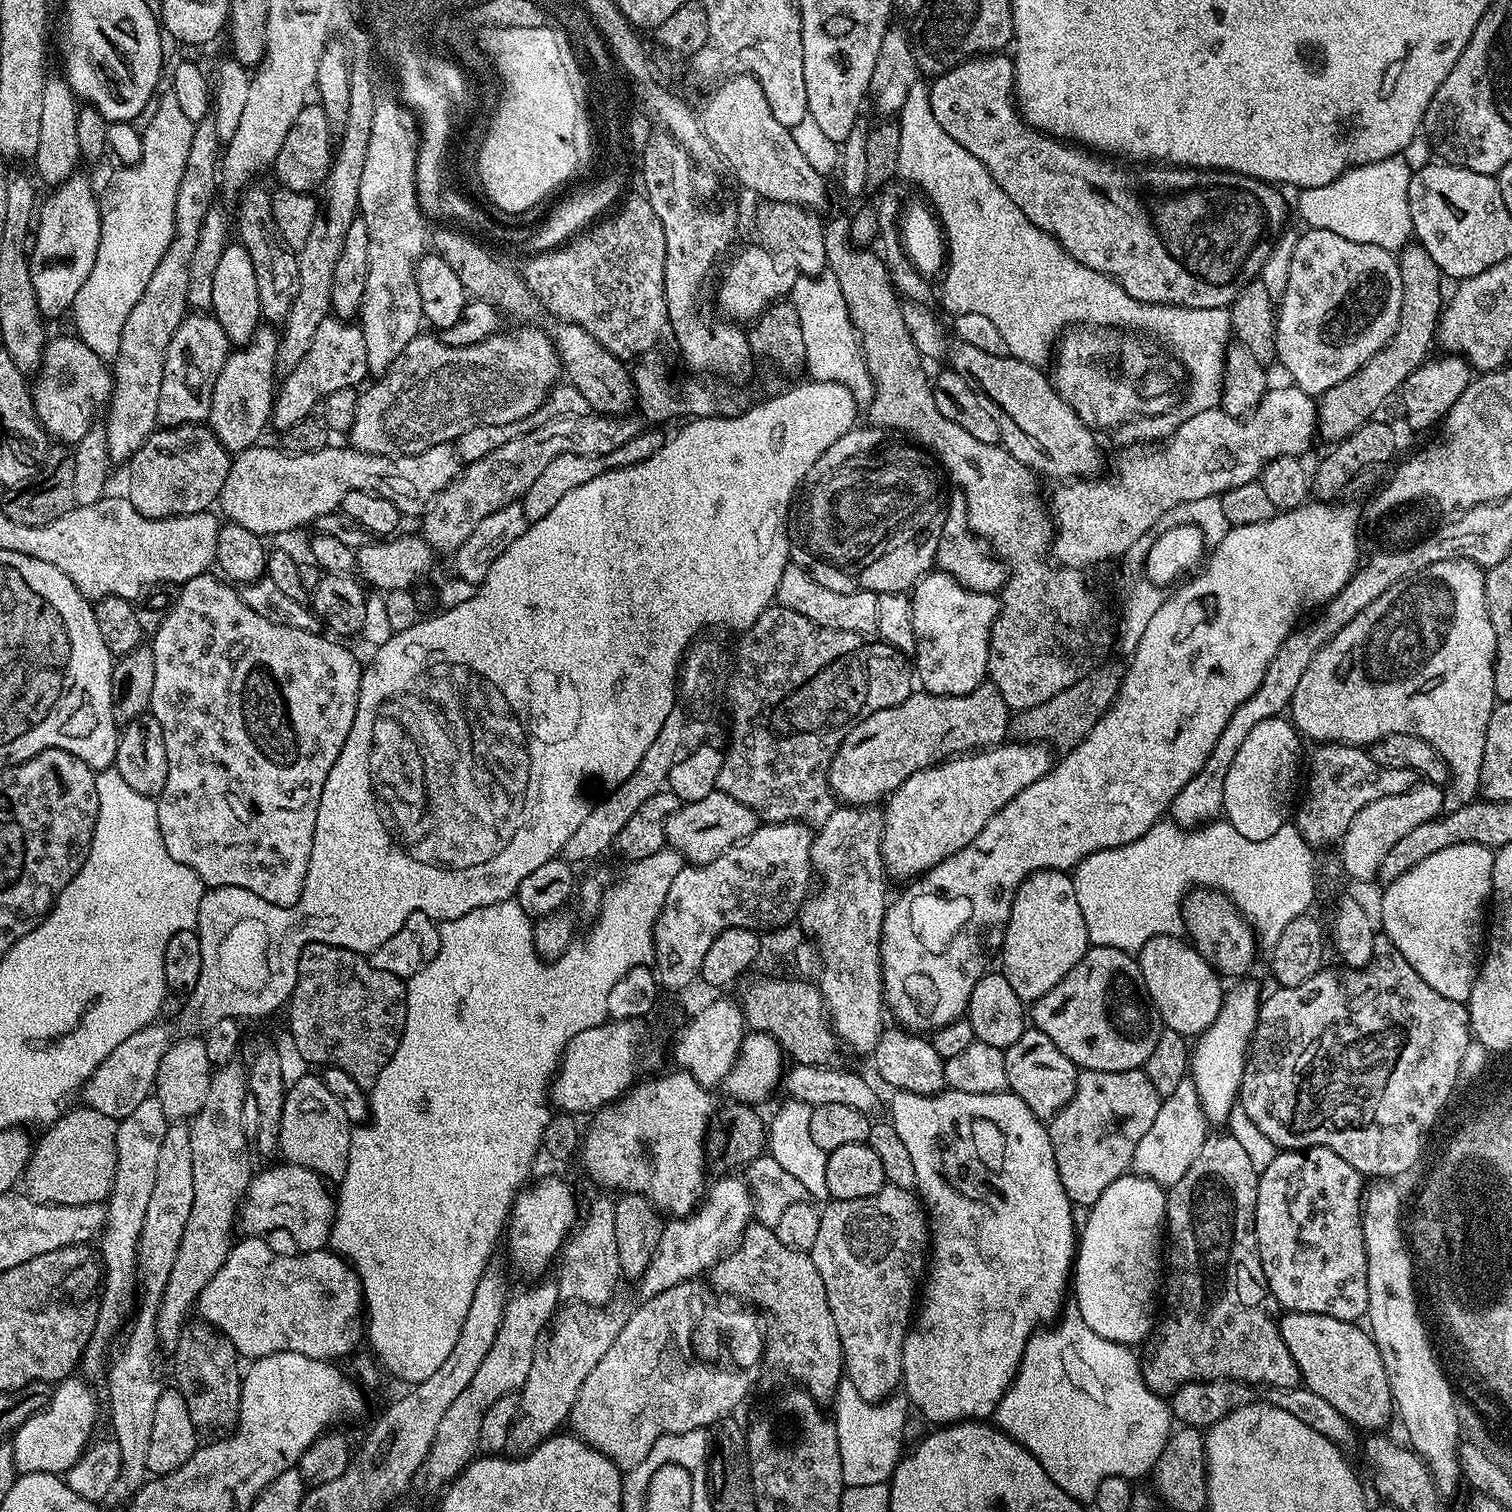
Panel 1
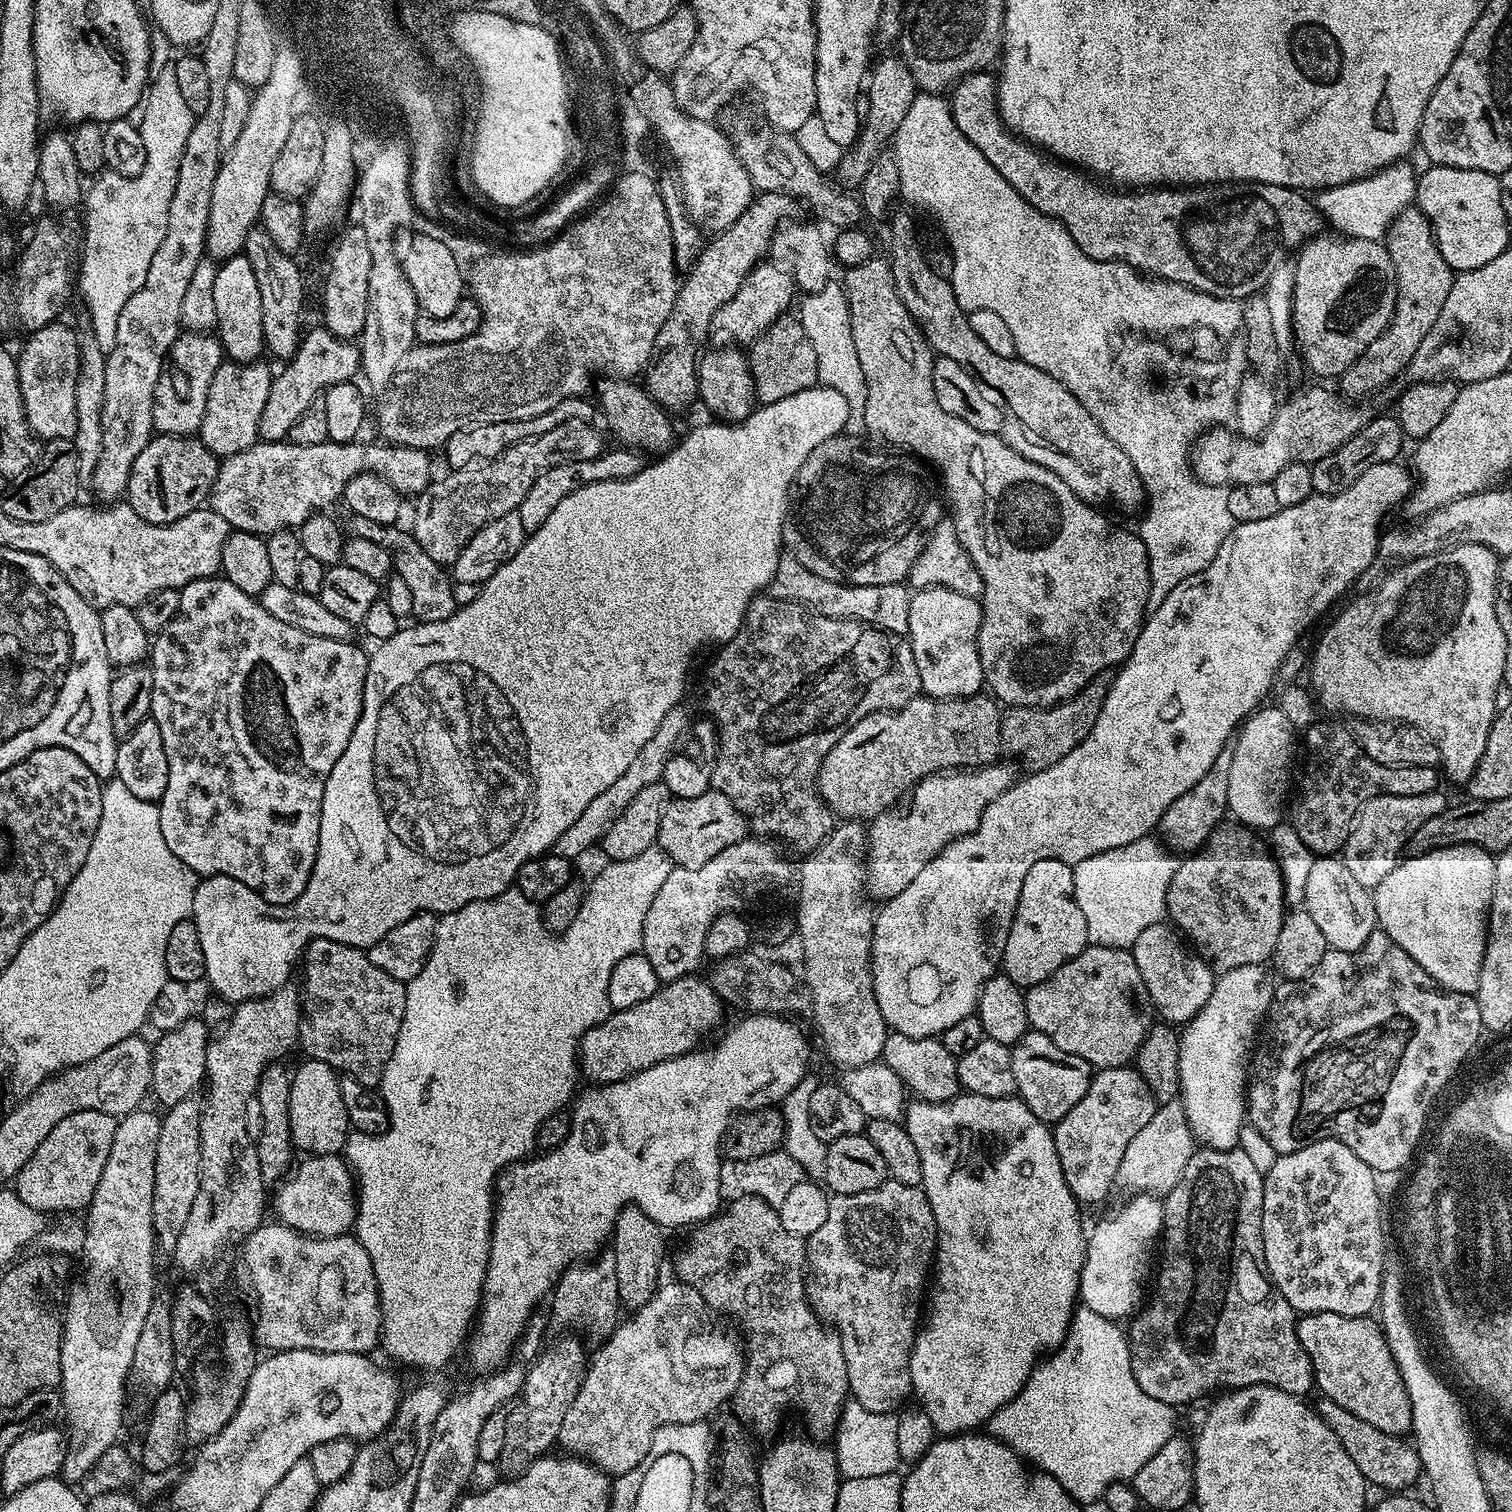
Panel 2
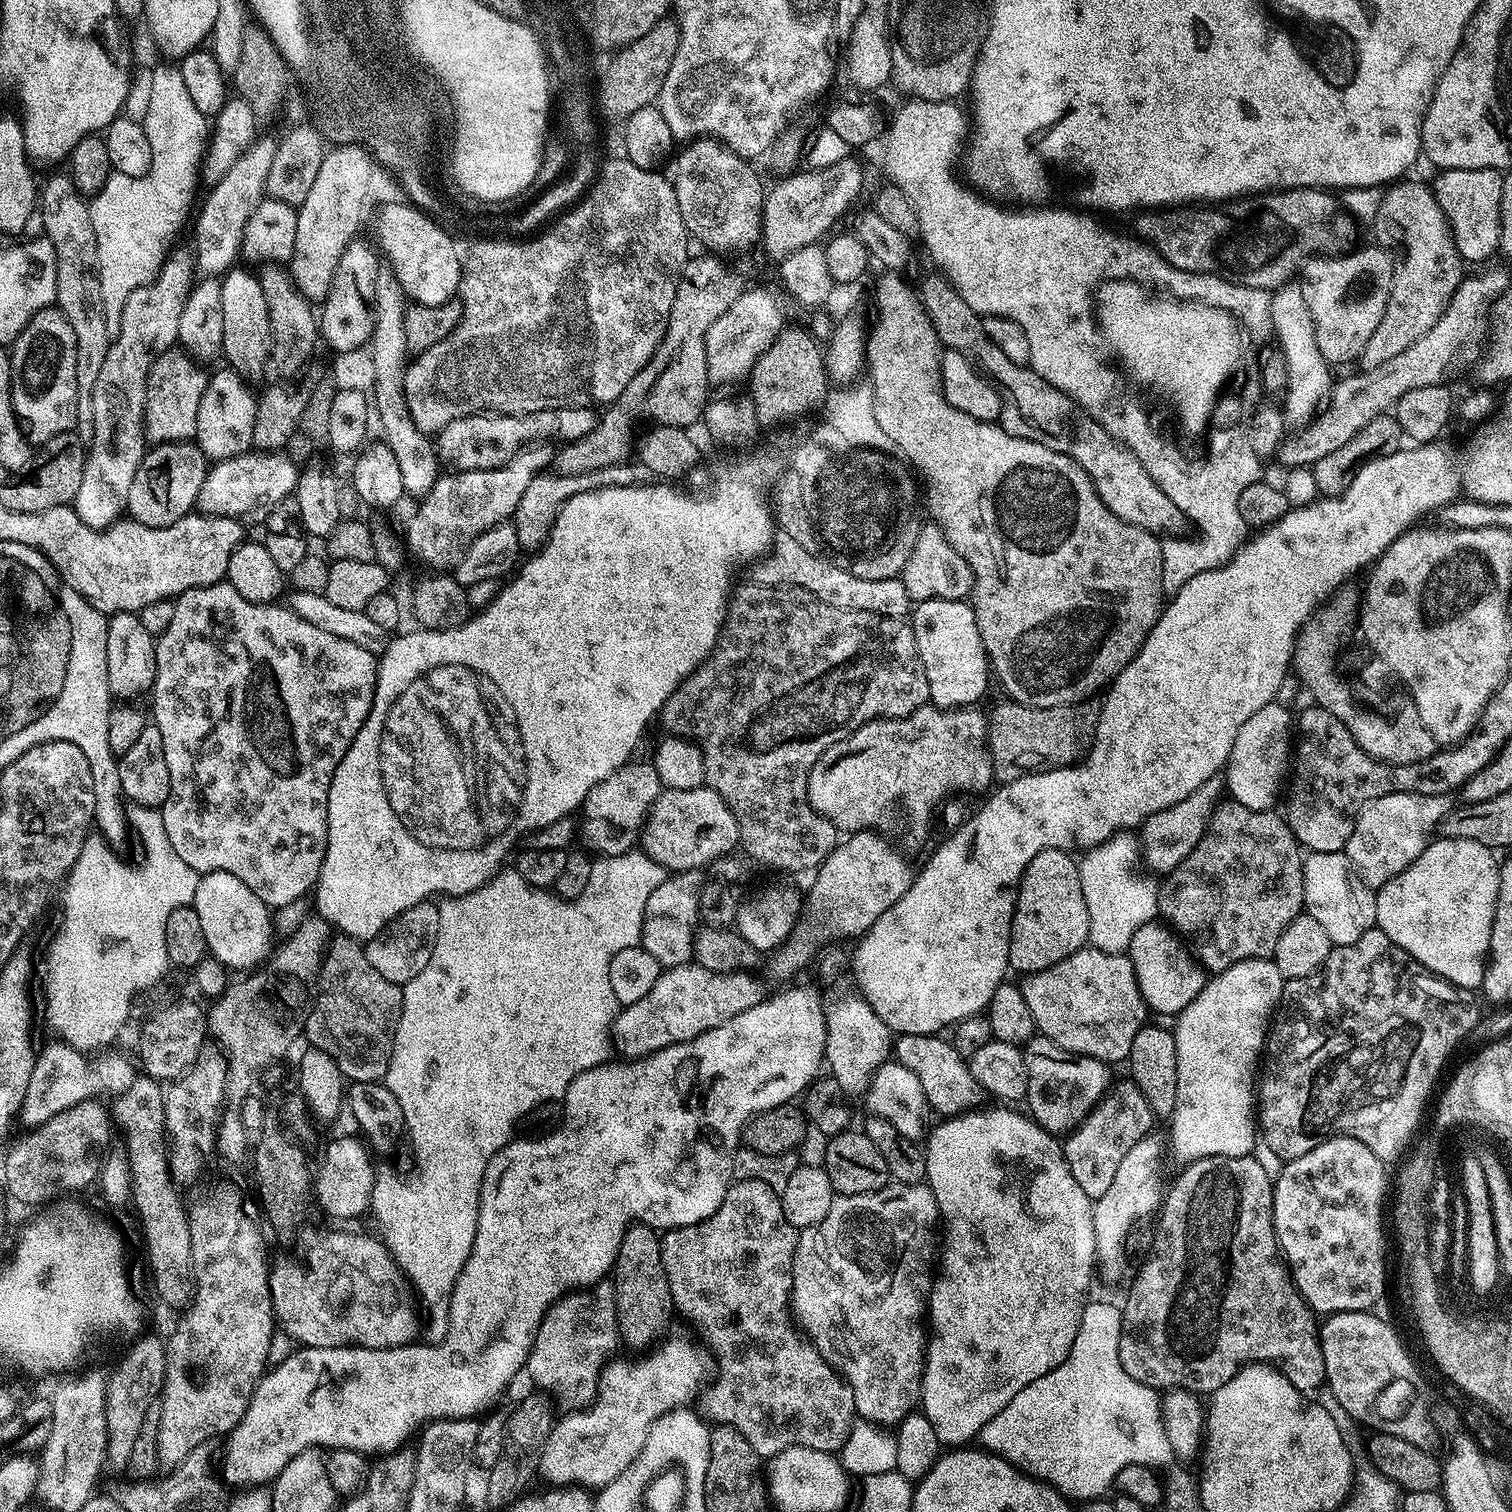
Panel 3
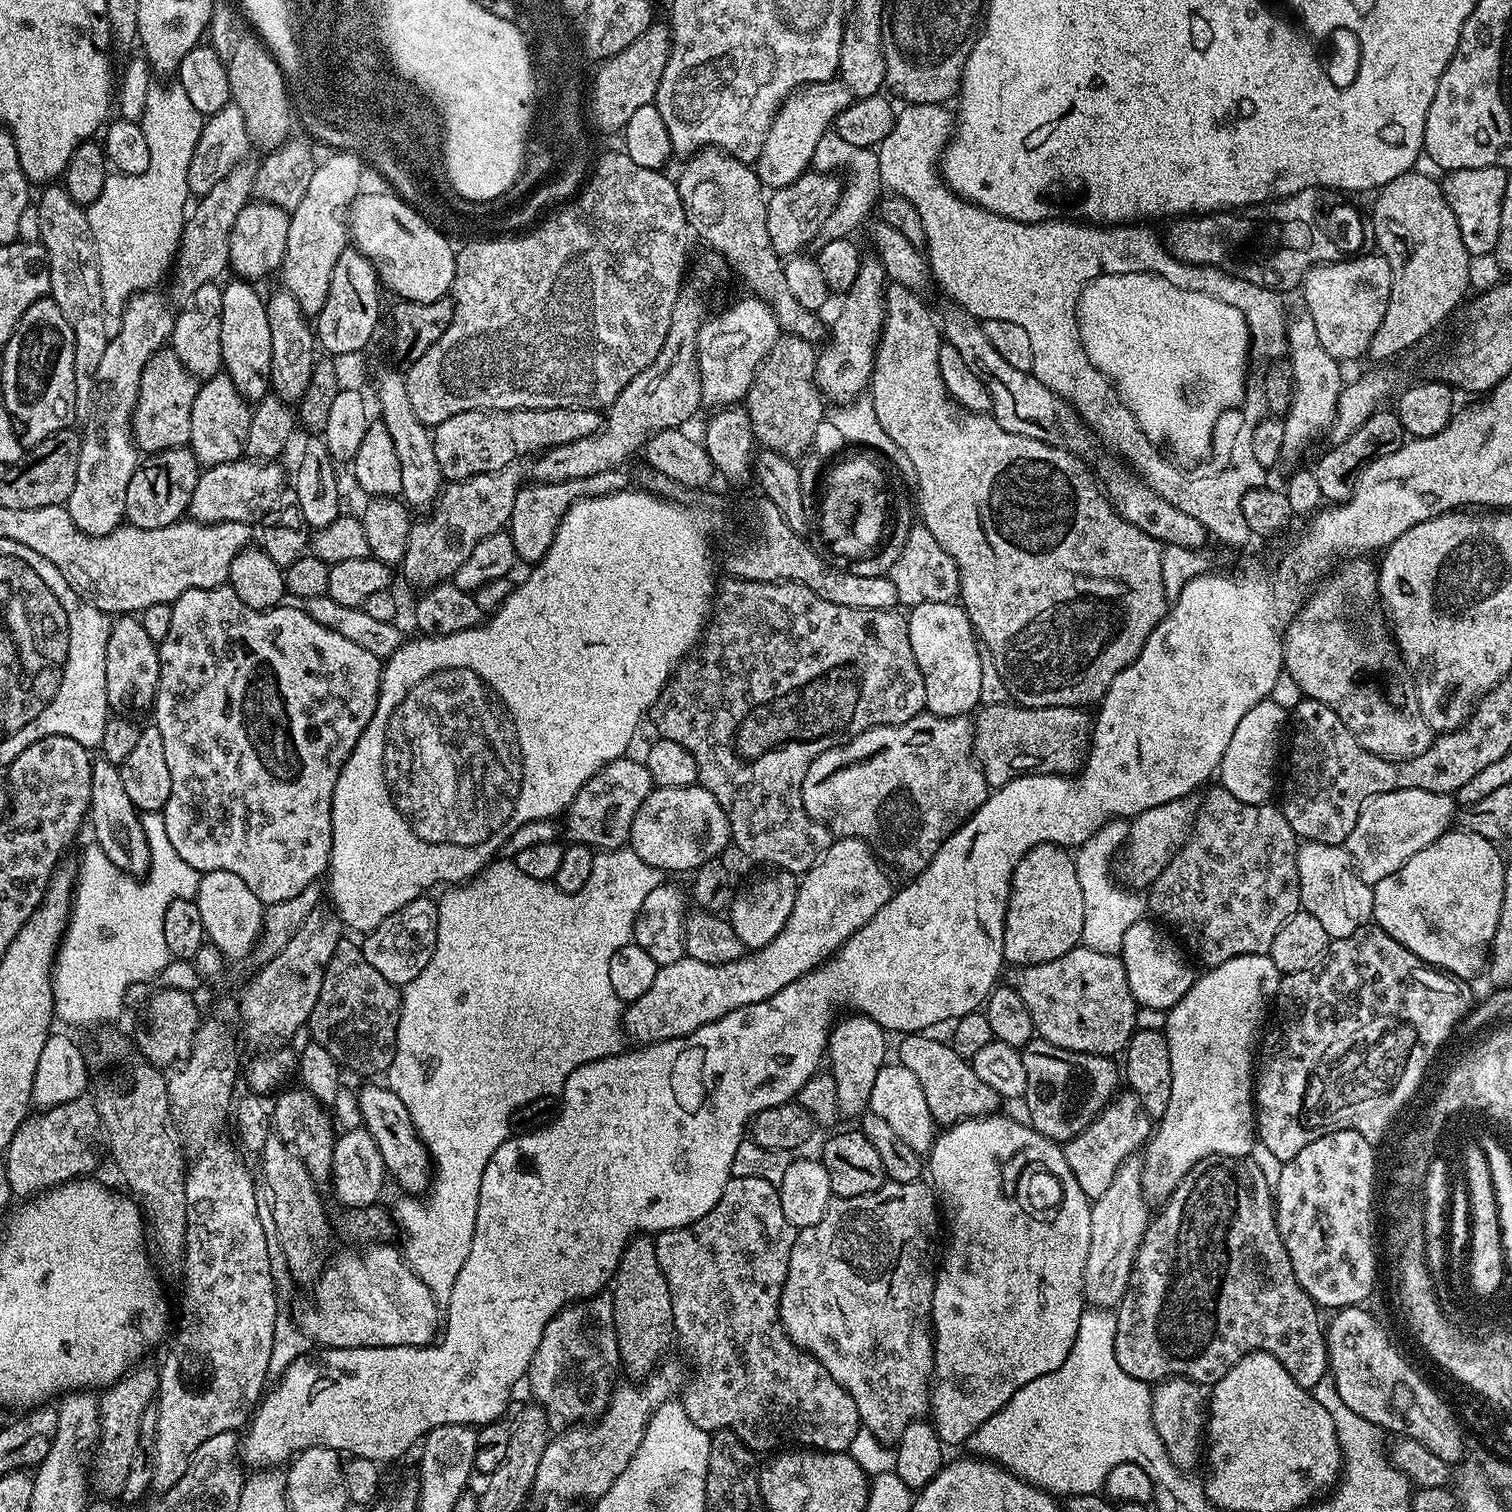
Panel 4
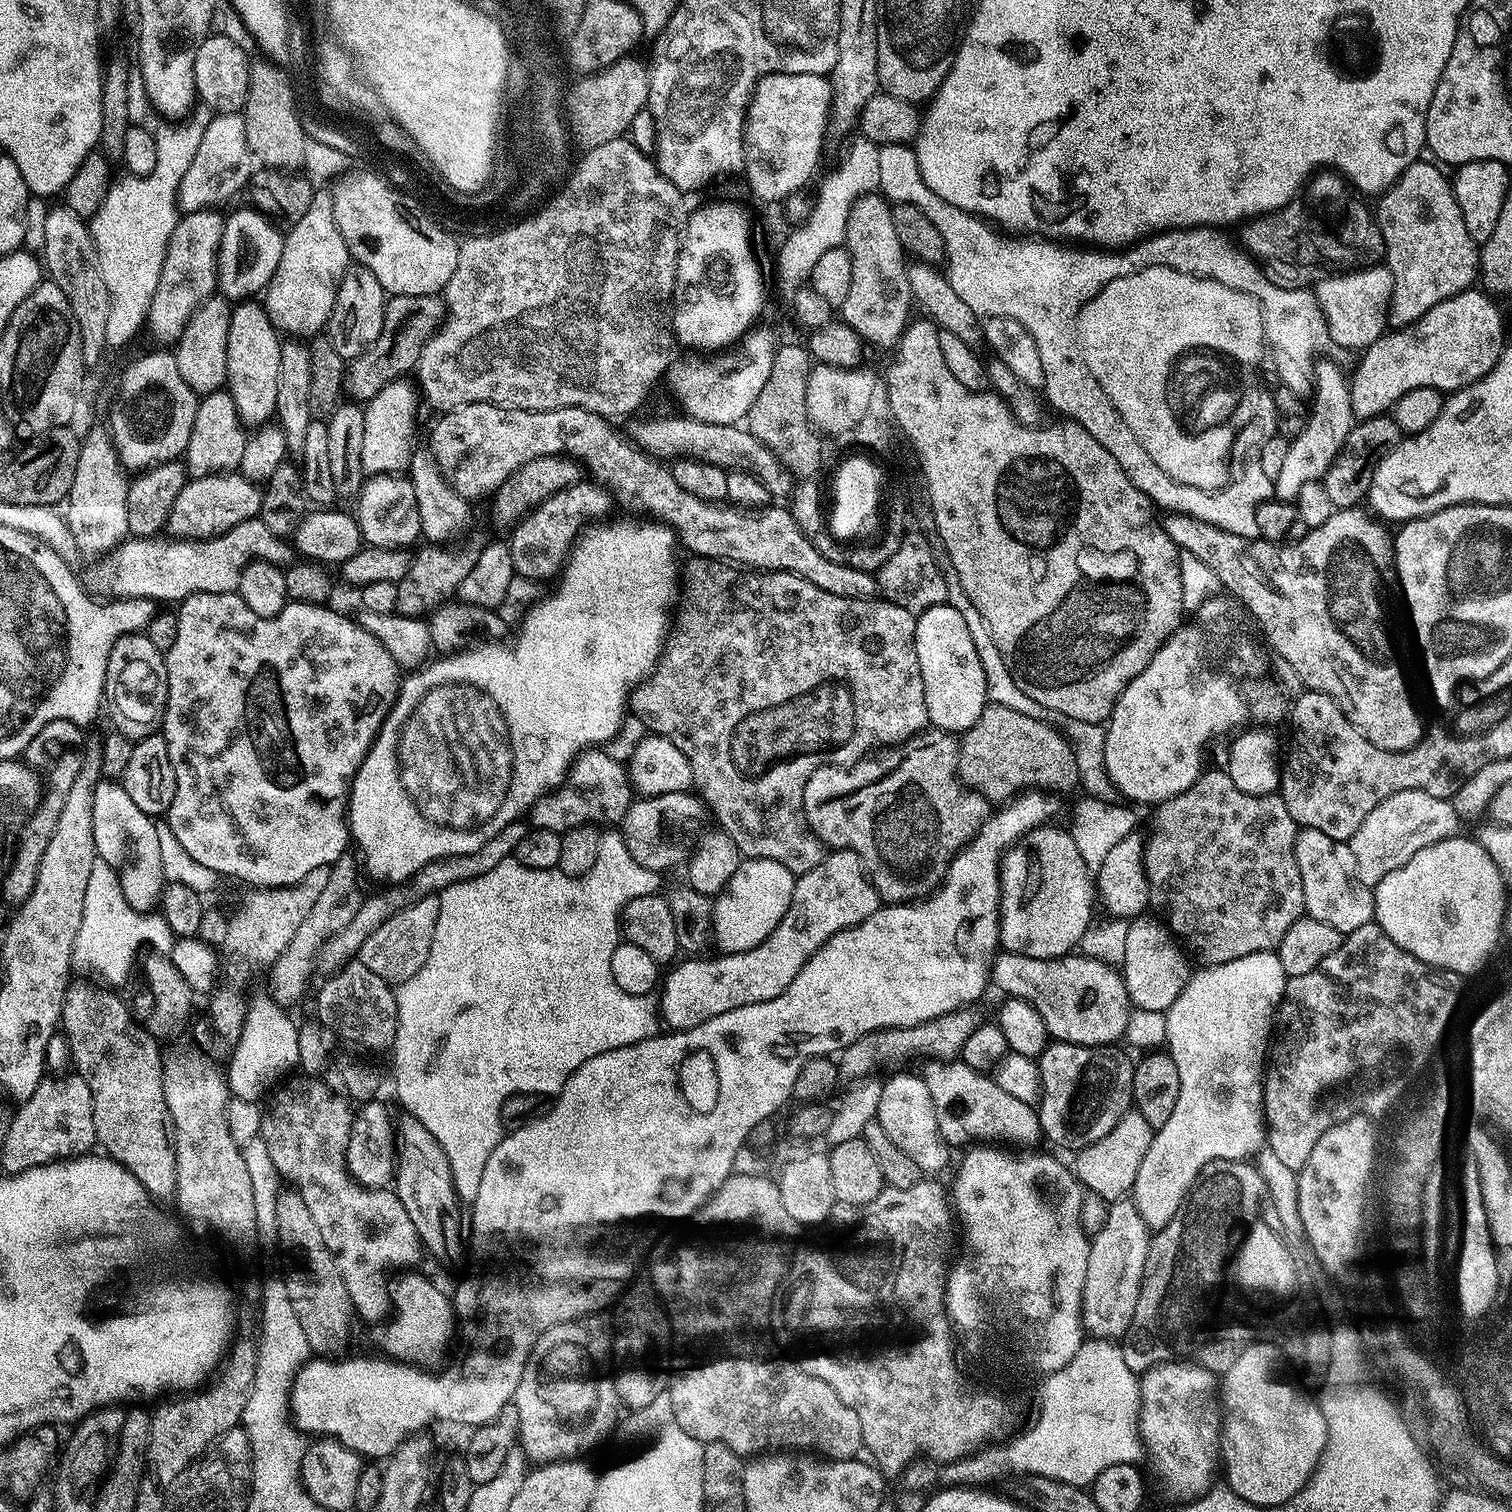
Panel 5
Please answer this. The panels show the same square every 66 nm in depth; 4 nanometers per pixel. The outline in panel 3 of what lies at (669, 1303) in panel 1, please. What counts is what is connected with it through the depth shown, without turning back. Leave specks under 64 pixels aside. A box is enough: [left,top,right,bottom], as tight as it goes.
[539,1340,714,1490]

